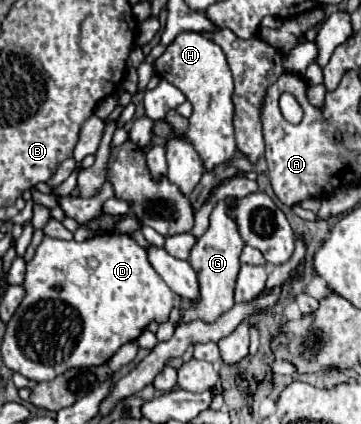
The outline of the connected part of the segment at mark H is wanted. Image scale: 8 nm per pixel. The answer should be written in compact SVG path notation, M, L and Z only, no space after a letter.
M183 32L179 34L165 50L161 58L155 60L157 74L171 84L175 84L187 100L193 104L193 114L189 118L187 140L197 150L205 172L215 170L221 164L227 164L235 156L235 138L233 138L233 104L231 104L231 88L233 76L223 56L223 50L211 40L203 38L199 32Z

